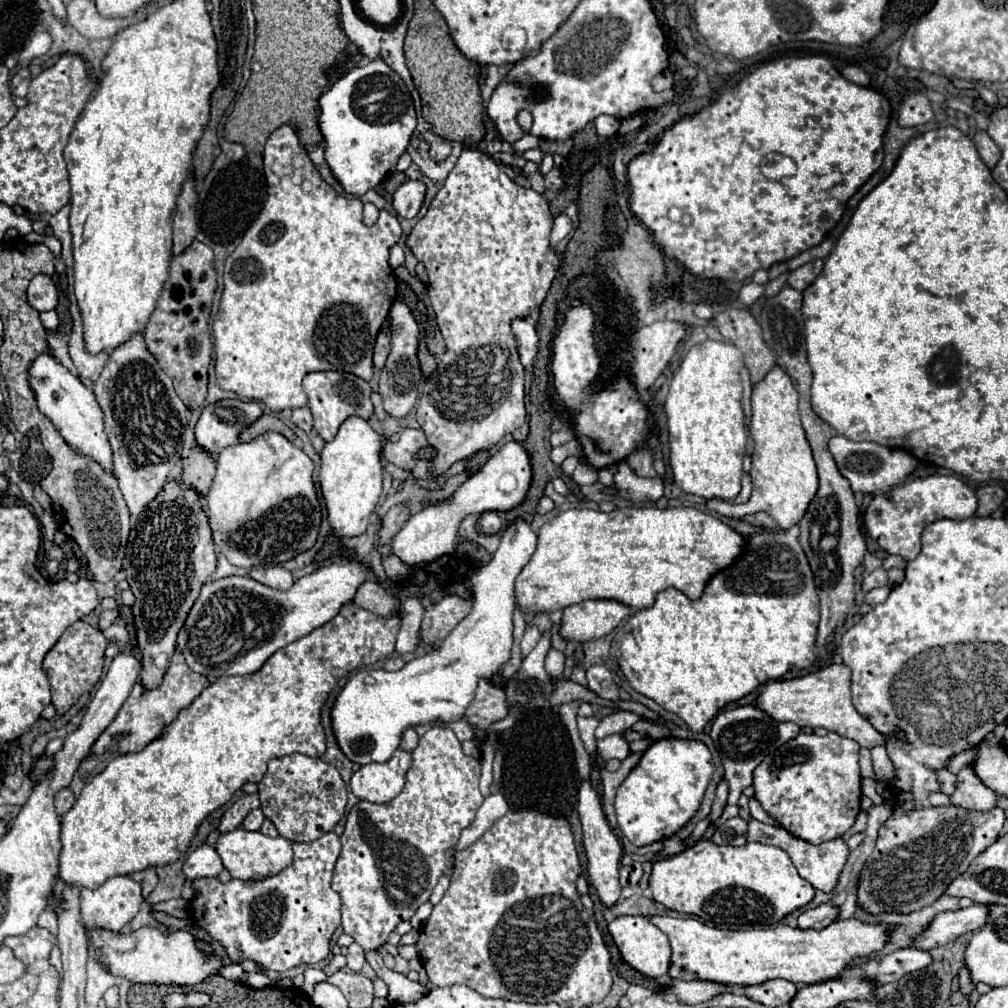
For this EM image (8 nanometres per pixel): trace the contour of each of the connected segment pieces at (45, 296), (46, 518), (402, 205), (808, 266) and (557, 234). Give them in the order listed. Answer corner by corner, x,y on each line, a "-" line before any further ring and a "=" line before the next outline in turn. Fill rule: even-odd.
36,274
30,280
26,296
28,296
28,304
32,308
36,308
38,312
54,310
56,302
58,302
58,290
56,290
52,278
46,274
=
44,512
44,516
42,516
42,528
44,528
44,538
48,538
51,542
54,542
54,534
58,528
58,524
55,518
52,518
52,512
=
408,180
404,182
394,194
392,194
392,206
402,218
414,218
424,202
426,186
420,180
=
812,260
812,262
806,262
804,266
796,268
790,272
788,276
788,284
794,288
794,290
806,290
816,278
818,274
822,272
822,266
824,266
824,260
=
560,214
554,218
552,234
550,234
550,248
554,248
562,238
566,238
572,232
572,220
566,214

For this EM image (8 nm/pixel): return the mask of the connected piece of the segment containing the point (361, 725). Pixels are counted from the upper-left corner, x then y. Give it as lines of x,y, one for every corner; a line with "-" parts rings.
514,520
486,566
476,568
463,583
474,592
472,612
432,652
410,660
398,672
360,670
356,672
332,708
332,726
342,752
358,764
386,762
398,748
406,728
430,722
454,722
464,718
478,682
490,680
510,660
512,612
516,610
514,580
536,552
538,536
526,520

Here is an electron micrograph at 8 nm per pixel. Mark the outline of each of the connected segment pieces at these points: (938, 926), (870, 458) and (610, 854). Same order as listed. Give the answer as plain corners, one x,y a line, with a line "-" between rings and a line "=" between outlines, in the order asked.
974,904
966,910
956,912
940,912
934,916
930,926
920,936
914,938
912,948
932,950
936,946
950,944
958,936
982,928
986,918
988,918
988,906
984,904
=
834,436
828,444
828,450
832,452
838,470
848,480
854,494
890,496
892,488
902,486
918,466
918,460
904,450
894,450
876,442
854,442
844,436
=
582,780
580,792
578,792
578,816
582,822
582,834
584,834
584,848
586,848
586,858
588,858
588,874
592,886
598,890
600,900
606,906
614,906
620,898
620,882
618,882
618,868
620,868
620,858
622,858
622,846
616,834
612,834
612,828
608,826
606,814
600,804
600,796
592,788
590,780

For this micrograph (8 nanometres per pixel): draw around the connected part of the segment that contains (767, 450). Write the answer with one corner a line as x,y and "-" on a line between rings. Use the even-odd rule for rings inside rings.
774,366
760,382
752,386
752,420
750,420
750,436
754,440
752,454
752,496
746,504
730,504
720,500
708,500
706,506
722,516
742,518
754,512
768,512
780,528
790,528
802,520
810,500
818,490
818,472
810,452
810,444
800,424
798,416
798,392
782,372
782,368

